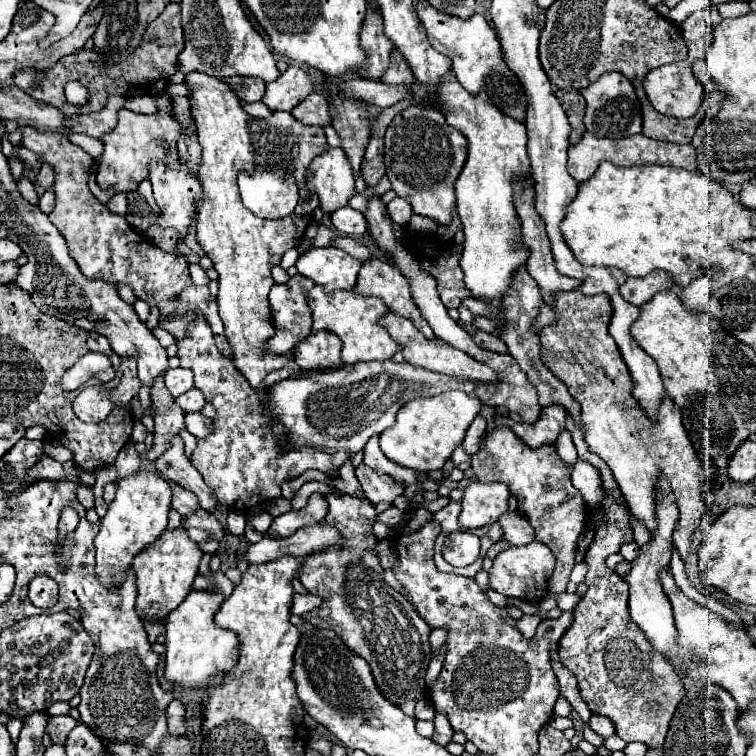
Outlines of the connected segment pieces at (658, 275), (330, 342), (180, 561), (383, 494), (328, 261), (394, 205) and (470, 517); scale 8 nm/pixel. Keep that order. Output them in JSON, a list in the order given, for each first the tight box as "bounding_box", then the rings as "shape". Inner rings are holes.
[{"bounding_box":[619,270,673,306],"shape":[[[653,270],[643,278],[627,278],[619,290],[627,302],[641,306],[645,304],[645,300],[651,300],[651,296],[659,292],[659,288],[673,288],[673,282],[669,274],[661,270]]]},{"bounding_box":[295,330,341,368],"shape":[[[321,330],[305,336],[295,346],[295,362],[299,368],[327,368],[329,364],[341,362],[341,340],[329,332]]]},{"bounding_box":[131,526,203,620],"shape":[[[183,526],[175,528],[175,530],[167,528],[155,540],[155,544],[151,544],[143,552],[139,552],[131,564],[137,574],[137,588],[139,588],[137,612],[139,612],[139,616],[141,618],[149,616],[151,620],[161,620],[171,610],[175,610],[185,600],[185,596],[191,592],[191,584],[193,584],[193,578],[197,576],[201,558],[203,558],[203,550],[199,548],[197,542],[191,542],[191,538]]]},{"bounding_box":[355,464,405,504],"shape":[[[363,464],[355,470],[359,482],[361,482],[361,488],[367,496],[369,502],[373,504],[379,504],[379,502],[387,502],[387,504],[393,504],[393,500],[403,494],[405,486],[389,480],[389,476],[381,474],[381,472],[373,472],[371,468],[365,468]]]},{"bounding_box":[297,246,361,292],"shape":[[[329,246],[329,248],[313,248],[299,256],[297,260],[299,274],[315,280],[327,292],[333,290],[353,290],[359,278],[361,260],[349,256],[347,252]]]},{"bounding_box":[387,196,413,226],"shape":[[[399,196],[393,198],[393,200],[387,204],[387,210],[389,210],[391,220],[397,222],[397,224],[401,224],[401,226],[405,226],[405,224],[409,222],[411,214],[413,214],[411,204],[409,204],[405,198],[399,198]]]},{"bounding_box":[459,480,509,528],"shape":[[[473,480],[463,494],[459,524],[463,528],[481,528],[493,524],[507,512],[509,488],[503,482]]]}]

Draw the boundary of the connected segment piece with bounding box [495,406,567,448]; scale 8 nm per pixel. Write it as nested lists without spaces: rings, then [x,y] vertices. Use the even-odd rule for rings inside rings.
[[[547,406],[543,408],[539,420],[535,424],[525,422],[513,422],[507,416],[495,416],[497,428],[509,426],[529,448],[539,448],[543,444],[553,444],[557,436],[565,430],[567,412],[561,406]]]

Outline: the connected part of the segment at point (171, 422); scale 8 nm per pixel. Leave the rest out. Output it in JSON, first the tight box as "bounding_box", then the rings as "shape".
{"bounding_box":[147,376,185,460],"shape":[[[157,376],[153,380],[151,388],[151,402],[155,410],[155,444],[147,452],[149,460],[155,460],[155,456],[161,456],[161,452],[169,446],[169,436],[179,434],[181,428],[185,428],[183,420],[183,410],[175,404],[175,398],[167,390],[163,376]]]}

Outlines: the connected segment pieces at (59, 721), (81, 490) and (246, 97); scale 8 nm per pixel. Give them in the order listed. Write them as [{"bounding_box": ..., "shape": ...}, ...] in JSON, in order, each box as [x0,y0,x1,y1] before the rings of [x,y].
[{"bounding_box":[47,716,77,742],"shape":[[[53,716],[49,718],[47,730],[53,738],[53,742],[65,742],[67,734],[77,726],[77,720],[73,720],[71,716]]]},{"bounding_box":[77,486,95,510],"shape":[[[79,486],[79,488],[77,488],[77,498],[79,498],[79,502],[85,506],[85,510],[95,508],[95,496],[93,496],[93,490],[91,490],[91,488]]]},{"bounding_box":[225,76,265,102],"shape":[[[231,76],[225,78],[225,82],[233,88],[233,92],[239,96],[241,102],[259,102],[265,94],[265,82],[257,80],[257,78],[243,78],[243,76]]]}]

